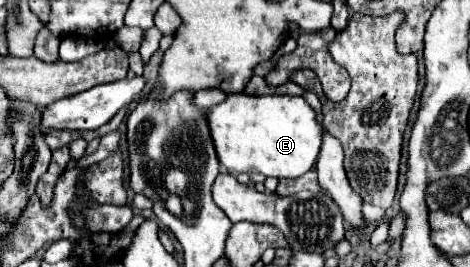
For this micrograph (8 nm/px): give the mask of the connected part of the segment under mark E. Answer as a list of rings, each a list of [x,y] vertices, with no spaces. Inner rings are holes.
[[[229,93],[225,101],[213,105],[205,113],[211,139],[219,157],[219,163],[229,173],[263,173],[267,177],[287,177],[297,179],[307,173],[317,161],[317,153],[321,147],[321,129],[315,121],[315,111],[307,105],[303,97],[291,95],[247,95],[247,93]]]

